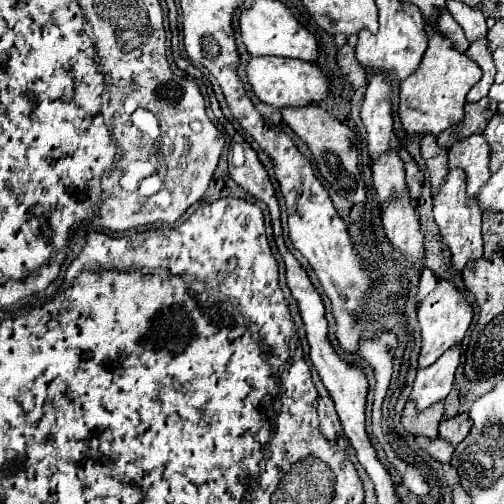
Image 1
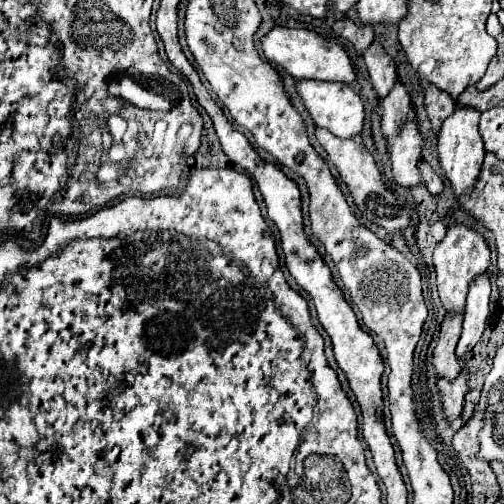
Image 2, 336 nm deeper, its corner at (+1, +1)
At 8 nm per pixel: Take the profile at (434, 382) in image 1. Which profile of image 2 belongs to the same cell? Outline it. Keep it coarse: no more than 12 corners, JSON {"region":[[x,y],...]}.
{"region":[[487,273],[469,287],[459,359],[471,353],[489,315]]}

